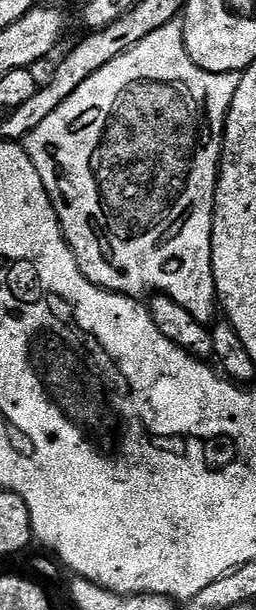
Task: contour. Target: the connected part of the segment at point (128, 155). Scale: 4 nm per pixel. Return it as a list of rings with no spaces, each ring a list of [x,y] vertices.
[[[175,20],[175,21],[173,21],[173,22],[169,22],[169,23],[168,23],[168,24],[164,24],[164,28],[156,28],[156,32],[152,32],[152,36],[144,36],[144,40],[140,40],[140,44],[136,44],[136,45],[135,45],[135,46],[134,46],[134,47],[133,47],[133,48],[132,48],[132,49],[131,49],[131,50],[129,50],[129,51],[128,51],[128,52],[124,52],[124,53],[123,53],[123,54],[121,54],[121,55],[120,55],[120,56],[116,56],[116,60],[112,60],[112,61],[111,61],[111,62],[109,62],[109,63],[108,63],[108,64],[104,64],[104,68],[100,68],[100,72],[92,72],[92,76],[88,76],[88,80],[84,80],[84,84],[80,84],[80,88],[76,88],[76,92],[72,92],[72,96],[68,96],[68,100],[64,100],[64,104],[60,104],[60,108],[56,108],[56,112],[52,112],[52,116],[44,116],[44,120],[43,120],[43,121],[42,121],[42,122],[41,122],[41,123],[40,123],[40,124],[39,124],[39,126],[37,126],[37,128],[32,128],[32,132],[31,132],[31,133],[30,133],[30,134],[29,134],[29,136],[28,136],[28,137],[26,137],[26,138],[25,138],[25,139],[24,139],[24,145],[25,145],[25,148],[26,148],[26,155],[28,155],[28,156],[29,156],[29,158],[30,158],[30,159],[31,159],[31,160],[32,160],[32,164],[33,164],[33,165],[34,165],[34,167],[35,167],[35,168],[36,168],[36,172],[40,172],[40,180],[44,180],[44,188],[45,188],[45,189],[46,189],[46,191],[47,191],[47,192],[48,192],[48,196],[49,196],[49,197],[50,197],[50,203],[51,203],[51,204],[52,204],[52,205],[54,205],[54,211],[55,211],[55,212],[56,212],[56,216],[57,216],[57,217],[58,217],[58,223],[59,223],[59,224],[60,224],[60,228],[61,228],[61,229],[62,229],[62,231],[63,231],[63,232],[64,232],[64,236],[65,236],[65,237],[66,237],[66,243],[68,243],[68,244],[69,244],[69,246],[70,246],[70,247],[71,247],[71,248],[72,248],[72,252],[73,252],[73,253],[74,253],[74,255],[75,255],[75,256],[76,256],[76,264],[77,264],[77,265],[78,265],[78,267],[79,267],[79,268],[80,268],[80,272],[84,272],[84,276],[85,276],[85,277],[86,277],[86,279],[88,279],[88,281],[90,281],[90,282],[91,282],[91,283],[92,283],[92,284],[96,284],[96,285],[97,285],[97,286],[99,286],[99,287],[100,287],[100,288],[104,288],[104,289],[105,289],[105,290],[111,290],[111,292],[113,292],[113,294],[126,294],[126,295],[128,295],[128,296],[129,296],[129,298],[137,298],[137,299],[141,299],[141,298],[142,298],[142,297],[143,297],[143,295],[142,295],[142,294],[146,294],[146,295],[145,295],[145,296],[150,296],[150,295],[153,295],[153,294],[154,294],[154,293],[155,293],[155,292],[157,292],[157,293],[158,293],[158,294],[166,294],[166,295],[167,295],[167,296],[169,296],[169,298],[171,298],[171,299],[172,299],[172,300],[176,300],[176,304],[180,304],[180,308],[188,308],[188,312],[192,312],[192,316],[196,316],[196,320],[200,320],[200,321],[201,321],[201,322],[204,322],[204,323],[207,323],[207,324],[210,324],[210,323],[213,323],[213,322],[214,322],[214,321],[215,321],[215,318],[216,318],[216,315],[214,315],[214,306],[215,306],[215,310],[216,310],[216,303],[217,303],[217,302],[218,302],[218,293],[217,293],[217,292],[216,292],[216,288],[215,288],[215,287],[214,287],[214,273],[213,273],[213,272],[212,272],[212,224],[213,224],[213,223],[214,223],[214,197],[215,197],[215,196],[216,196],[216,188],[217,188],[217,187],[218,187],[218,167],[219,167],[219,166],[221,166],[221,165],[222,165],[222,135],[223,135],[223,134],[225,134],[225,132],[226,132],[226,117],[227,117],[227,116],[228,116],[228,112],[229,112],[229,111],[230,111],[230,105],[231,105],[231,104],[232,104],[232,100],[233,100],[233,99],[234,99],[234,97],[235,97],[235,96],[236,96],[236,88],[237,88],[237,87],[238,87],[238,79],[239,79],[239,75],[238,75],[238,74],[213,74],[213,73],[212,73],[212,72],[208,72],[208,71],[207,71],[207,70],[205,70],[205,69],[204,69],[204,68],[200,68],[200,67],[199,67],[199,66],[197,66],[197,65],[196,65],[196,64],[195,64],[195,62],[194,62],[194,61],[193,61],[193,60],[192,60],[192,56],[188,56],[188,52],[187,52],[187,51],[186,51],[186,45],[185,45],[185,44],[184,44],[184,32],[183,32],[183,31],[182,31],[182,23],[181,23],[181,21],[178,21],[178,20]]]

